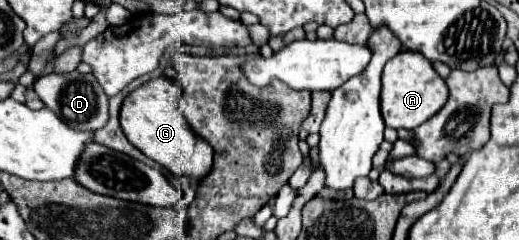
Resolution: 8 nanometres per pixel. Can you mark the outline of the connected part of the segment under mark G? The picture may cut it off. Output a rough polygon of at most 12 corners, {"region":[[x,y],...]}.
{"region":[[156,77],[122,103],[134,147],[172,173],[208,175],[212,147]]}

